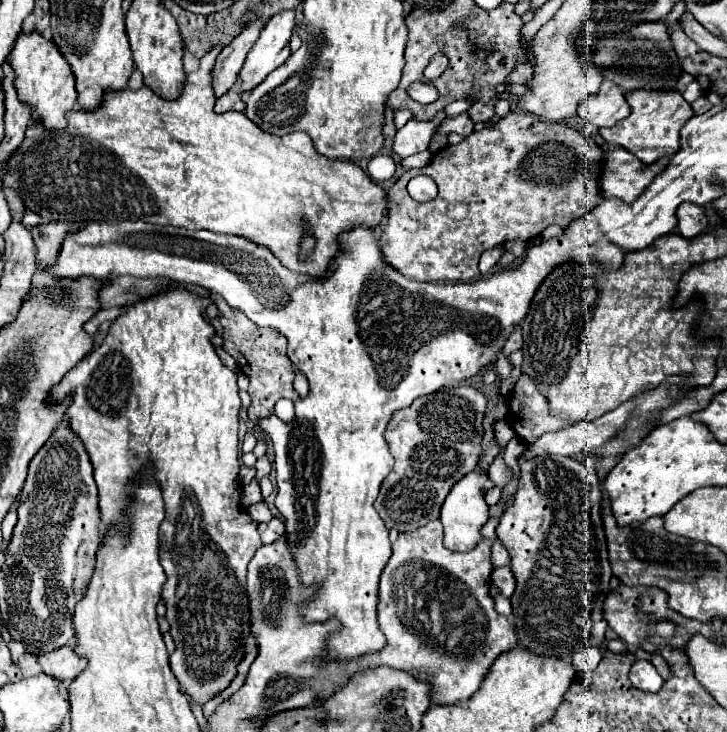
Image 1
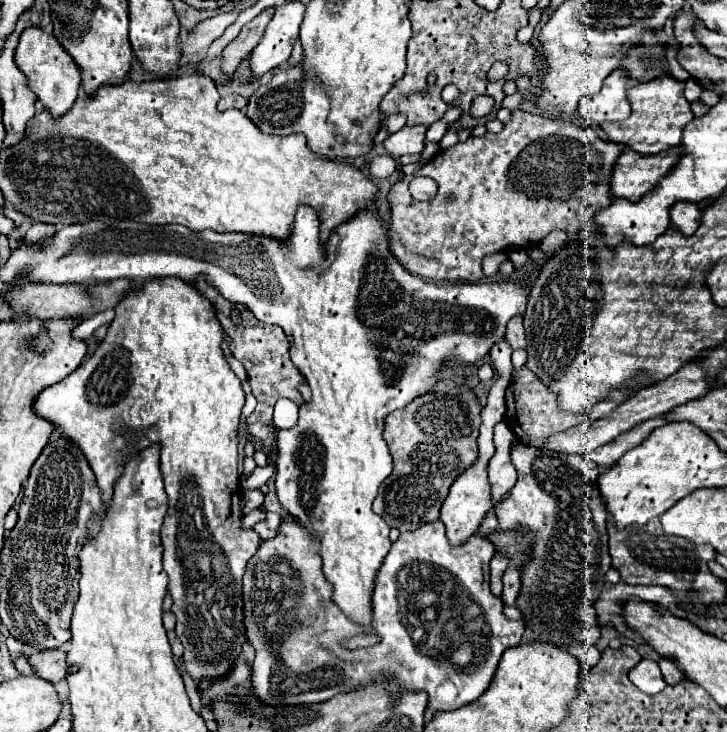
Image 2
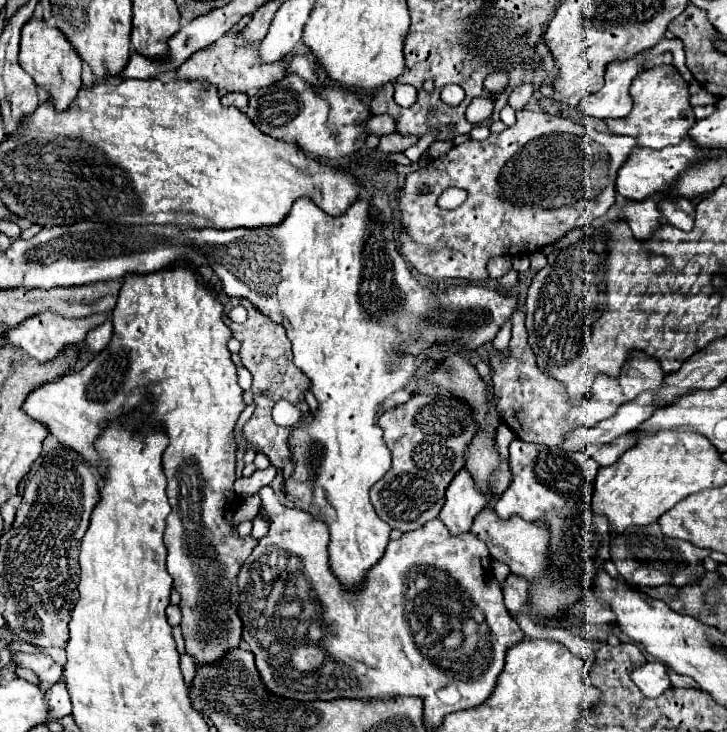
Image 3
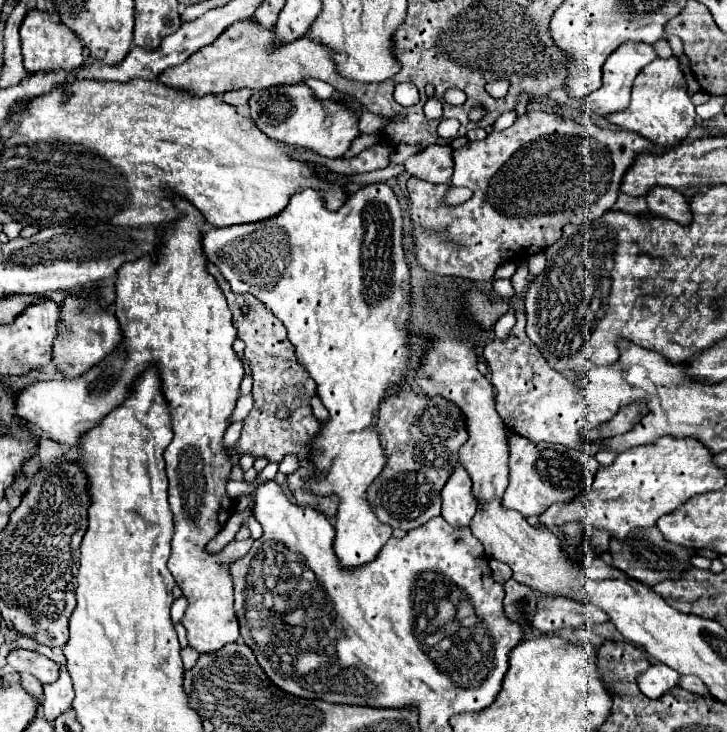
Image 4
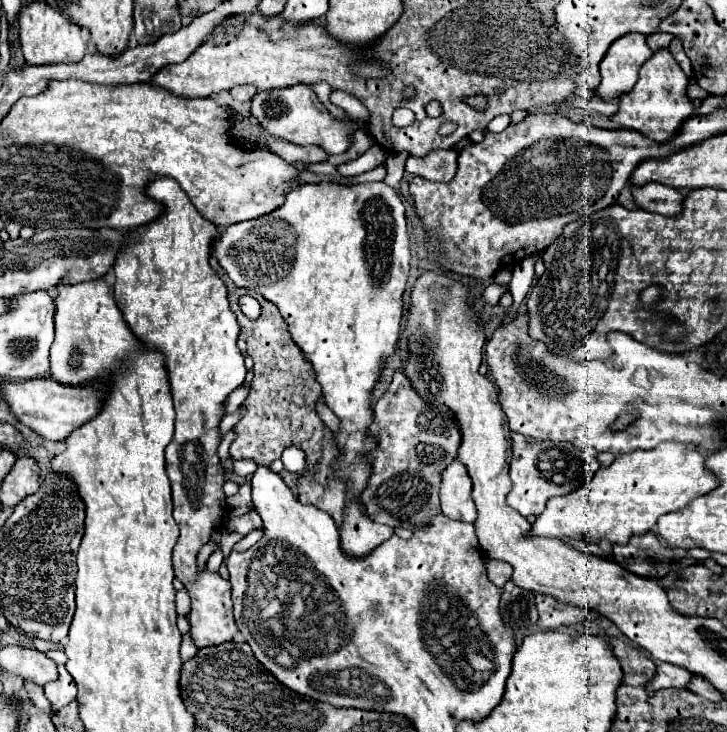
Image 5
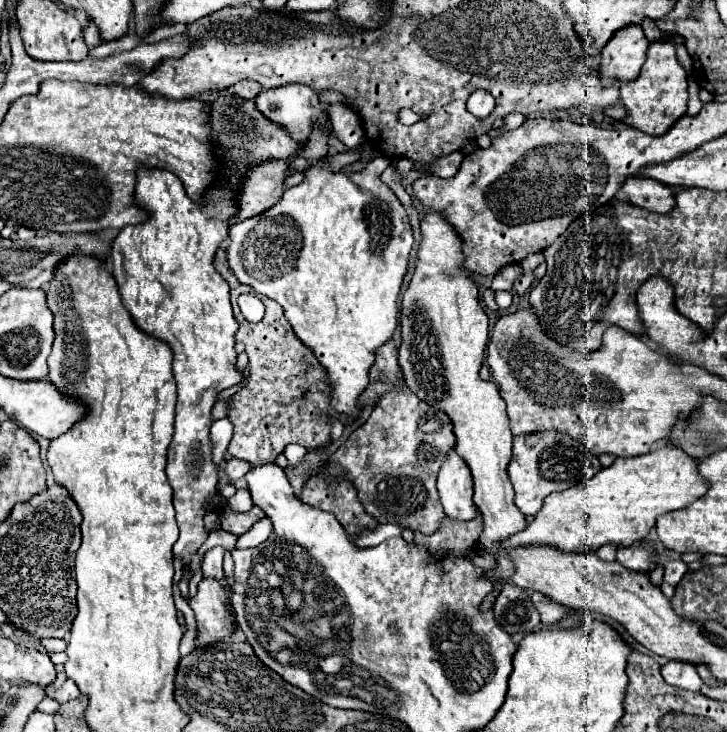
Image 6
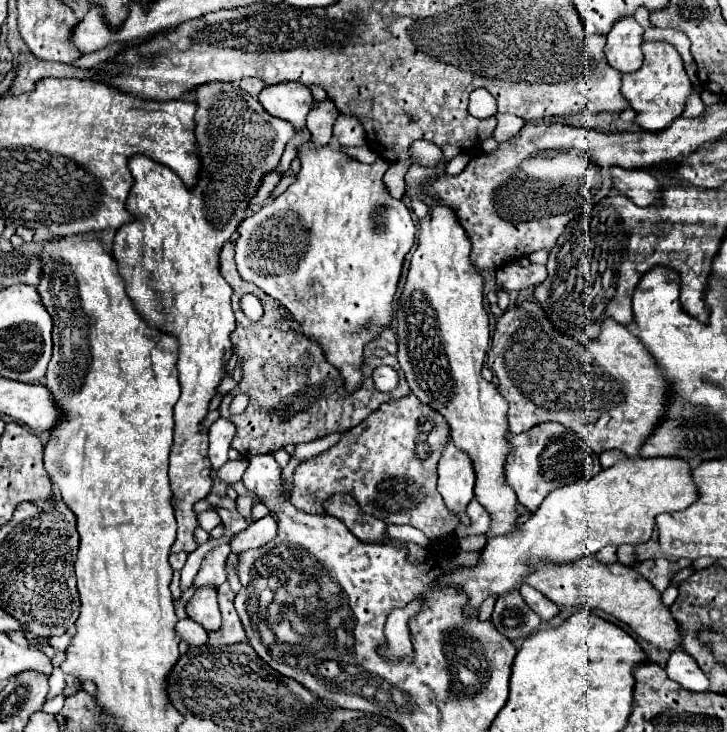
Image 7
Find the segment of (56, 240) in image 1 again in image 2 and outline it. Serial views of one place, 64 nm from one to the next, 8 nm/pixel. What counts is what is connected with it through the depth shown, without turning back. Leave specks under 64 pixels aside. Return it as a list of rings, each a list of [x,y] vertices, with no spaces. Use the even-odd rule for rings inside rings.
[[[36,222],[36,224],[32,224],[32,228],[26,232],[26,242],[38,242],[40,238],[44,238],[44,236],[50,236],[50,234],[54,234],[56,232],[56,228],[54,226],[50,226],[50,224],[40,224],[40,222]]]

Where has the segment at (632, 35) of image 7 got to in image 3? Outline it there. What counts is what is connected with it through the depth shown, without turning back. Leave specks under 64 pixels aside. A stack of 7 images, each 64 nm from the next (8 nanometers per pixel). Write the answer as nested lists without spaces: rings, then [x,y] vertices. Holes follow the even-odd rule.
[[[662,40],[660,44],[656,44],[656,46],[652,46],[652,48],[646,48],[644,52],[638,52],[638,56],[632,56],[632,58],[628,58],[628,60],[618,60],[618,62],[608,64],[606,74],[604,74],[604,80],[606,80],[604,88],[602,88],[600,92],[592,94],[592,96],[586,96],[586,98],[580,102],[580,108],[582,108],[588,116],[592,116],[592,118],[602,118],[602,120],[604,120],[604,118],[622,118],[622,116],[626,116],[626,114],[630,112],[630,108],[632,108],[632,98],[630,98],[630,92],[628,92],[632,80],[642,72],[642,68],[644,68],[652,58],[656,58],[658,54],[662,54],[662,52],[666,52],[666,50],[674,52],[674,56],[676,56],[676,66],[678,66],[680,74],[684,74],[684,80],[690,82],[690,80],[692,80],[692,74],[690,74],[688,68],[684,66],[684,50],[682,50],[680,40]]]

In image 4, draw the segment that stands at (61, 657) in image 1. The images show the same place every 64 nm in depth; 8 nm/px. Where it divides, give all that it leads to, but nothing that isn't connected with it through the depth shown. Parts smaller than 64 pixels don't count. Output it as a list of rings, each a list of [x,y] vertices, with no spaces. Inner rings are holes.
[[[12,650],[6,656],[6,662],[10,668],[14,668],[16,672],[30,672],[32,676],[36,676],[42,684],[50,684],[54,680],[58,680],[58,670],[60,666],[56,662],[52,662],[50,658],[46,658],[40,652],[30,652],[30,650]]]

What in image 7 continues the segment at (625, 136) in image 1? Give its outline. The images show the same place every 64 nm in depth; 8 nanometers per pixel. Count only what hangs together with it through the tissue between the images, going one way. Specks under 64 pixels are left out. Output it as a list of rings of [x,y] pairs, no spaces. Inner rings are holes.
[[[644,42],[642,52],[644,64],[636,72],[622,74],[622,94],[630,102],[630,108],[638,112],[636,122],[644,130],[658,132],[684,112],[684,104],[692,94],[692,82],[686,76],[680,54],[668,42]]]

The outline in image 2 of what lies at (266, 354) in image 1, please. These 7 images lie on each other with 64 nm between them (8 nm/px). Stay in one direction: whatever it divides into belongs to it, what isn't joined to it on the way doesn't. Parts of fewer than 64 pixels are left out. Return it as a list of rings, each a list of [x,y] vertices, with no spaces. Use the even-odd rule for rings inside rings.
[[[244,312],[244,320],[240,324],[232,324],[232,322],[224,322],[224,330],[226,334],[232,338],[232,354],[244,364],[248,376],[250,376],[250,388],[252,394],[258,400],[256,410],[248,416],[246,420],[246,430],[250,434],[252,440],[262,442],[264,448],[270,448],[270,462],[276,464],[276,456],[278,456],[278,448],[276,448],[276,430],[272,426],[272,408],[276,404],[276,400],[280,398],[290,398],[292,402],[296,402],[298,406],[304,404],[302,394],[298,392],[298,384],[304,382],[304,376],[300,374],[300,370],[292,364],[290,360],[290,344],[288,338],[284,334],[284,330],[280,330],[278,326],[270,326],[270,324],[260,324],[260,320],[256,320],[252,316],[252,312]]]

